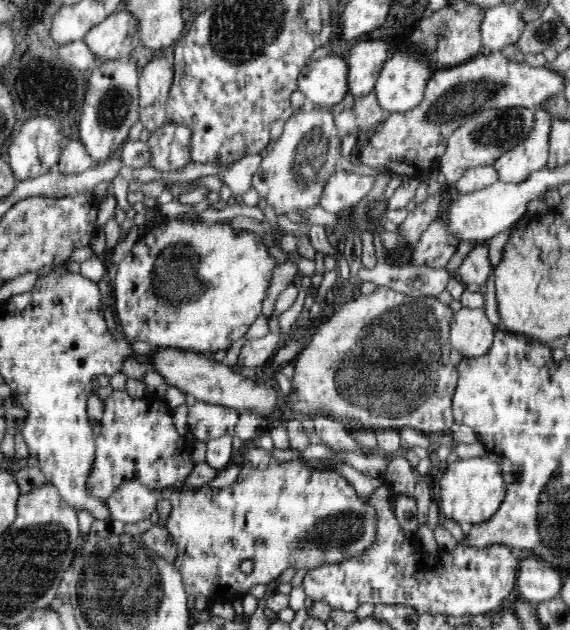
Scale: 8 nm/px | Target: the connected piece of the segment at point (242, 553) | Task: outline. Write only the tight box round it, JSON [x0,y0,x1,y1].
[166,446,375,609]

